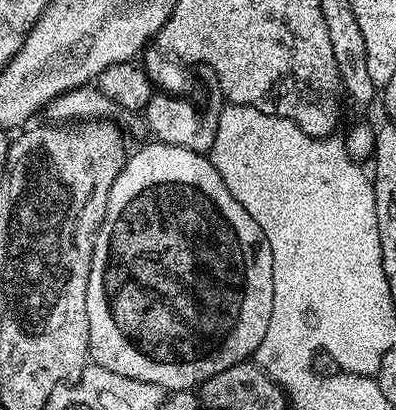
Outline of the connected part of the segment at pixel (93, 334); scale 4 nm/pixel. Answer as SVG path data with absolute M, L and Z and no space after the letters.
M151 143L125 159L124 168L110 190L104 227L96 236L90 278L86 286L86 314L90 318L88 351L95 363L101 364L106 370L114 370L114 374L150 382L172 392L182 392L195 389L206 378L222 374L222 370L230 370L230 366L243 364L255 357L262 338L266 338L266 330L270 330L270 314L274 310L274 258L270 242L266 242L266 234L262 234L258 222L254 222L254 218L250 218L250 214L238 206L238 198L226 190L226 182L222 182L218 170L207 155L169 144Z

